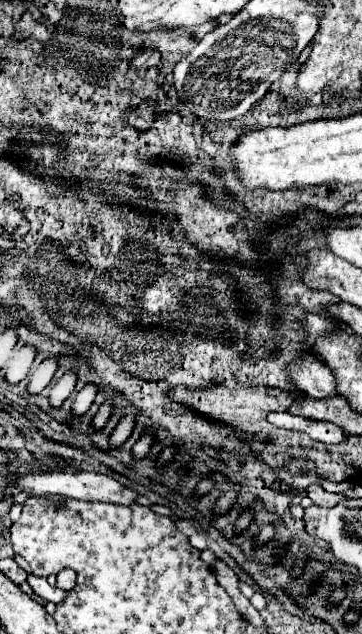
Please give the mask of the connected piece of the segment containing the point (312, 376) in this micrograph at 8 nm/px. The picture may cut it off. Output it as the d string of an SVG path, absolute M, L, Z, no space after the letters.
M306 354L298 362L288 366L292 382L310 398L332 398L338 396L334 374L314 356Z

